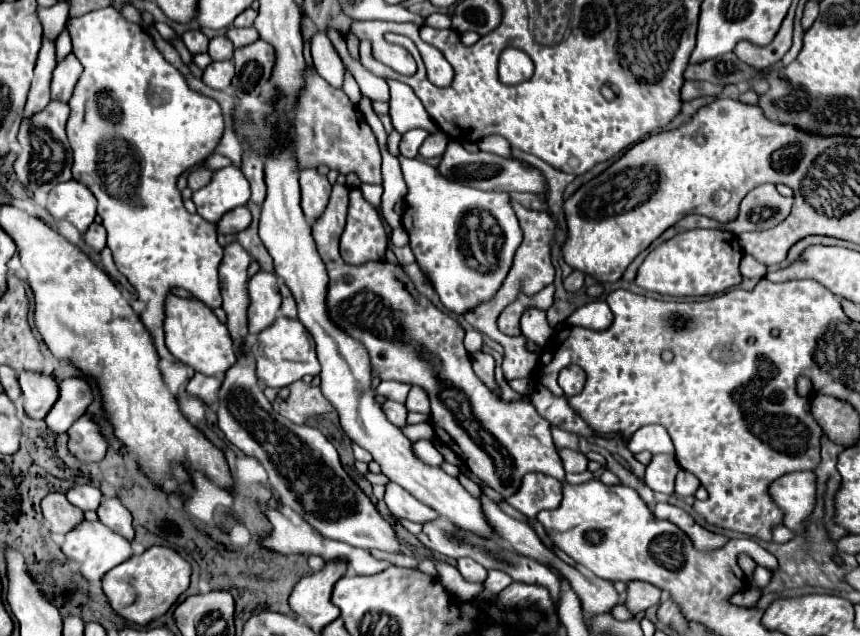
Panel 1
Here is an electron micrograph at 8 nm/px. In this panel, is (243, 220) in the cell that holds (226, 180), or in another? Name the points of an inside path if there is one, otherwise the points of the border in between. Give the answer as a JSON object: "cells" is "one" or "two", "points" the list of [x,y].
{"cells":"two","points":[[216,225],[217,222],[221,221],[221,218],[224,217],[226,213],[229,213],[231,210],[234,210],[239,206],[247,205]]}

